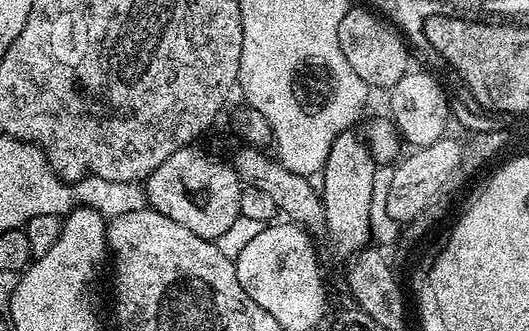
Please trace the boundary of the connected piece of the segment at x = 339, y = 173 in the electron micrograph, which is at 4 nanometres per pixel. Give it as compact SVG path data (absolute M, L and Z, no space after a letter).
M348 130L340 134L325 158L321 173L323 197L323 223L325 236L335 248L354 254L363 251L372 243L371 207L373 206L373 178L377 163L367 146L366 139L358 131Z

